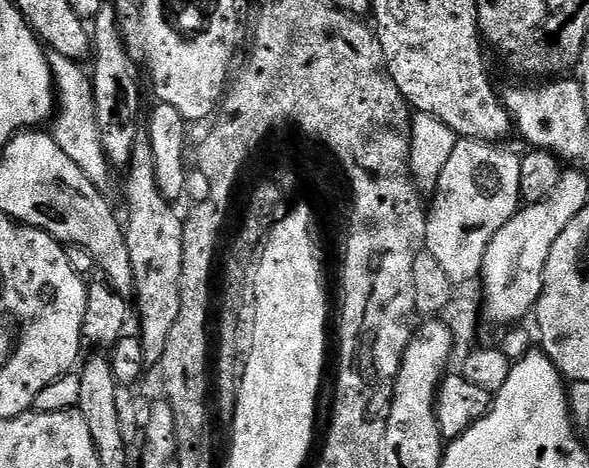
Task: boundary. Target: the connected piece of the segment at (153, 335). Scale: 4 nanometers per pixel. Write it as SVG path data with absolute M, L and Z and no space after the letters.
M141 131L137 135L137 141L133 143L133 155L131 163L125 170L127 176L127 221L125 217L125 232L127 234L127 246L129 247L129 260L133 262L133 279L135 280L135 288L133 290L133 298L135 297L135 305L133 301L133 309L139 312L139 330L137 336L141 347L145 349L145 359L148 363L157 363L165 355L165 343L169 343L169 331L173 331L173 323L177 323L177 315L181 312L181 263L183 262L183 222L182 216L175 214L176 206L165 199L161 195L161 187L157 187L157 171L153 161L153 143L149 135L145 131Z

